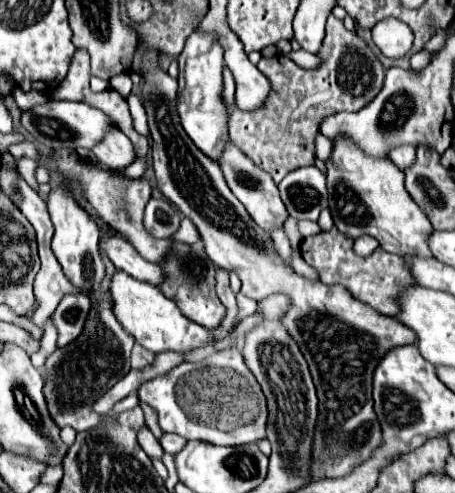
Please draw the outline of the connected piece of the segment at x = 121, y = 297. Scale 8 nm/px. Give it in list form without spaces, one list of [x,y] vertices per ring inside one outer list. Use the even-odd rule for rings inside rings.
[[[118,270],[112,278],[110,296],[114,302],[114,314],[116,314],[118,322],[122,324],[122,328],[128,334],[132,334],[140,346],[144,346],[146,350],[150,350],[154,354],[160,354],[166,350],[178,352],[178,354],[190,354],[198,348],[216,344],[216,338],[212,336],[210,330],[188,320],[178,310],[178,306],[160,292],[160,288],[148,286],[148,282],[140,282]]]

